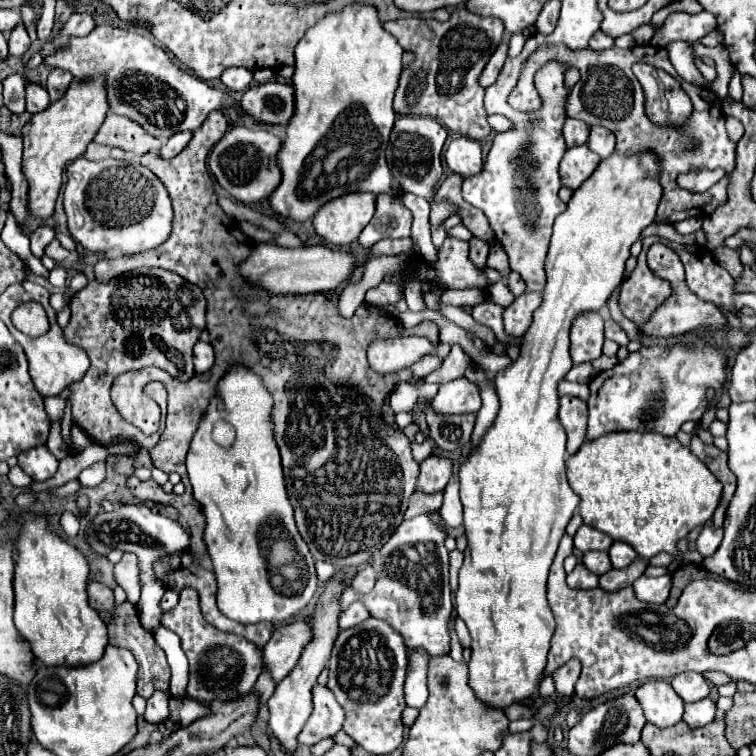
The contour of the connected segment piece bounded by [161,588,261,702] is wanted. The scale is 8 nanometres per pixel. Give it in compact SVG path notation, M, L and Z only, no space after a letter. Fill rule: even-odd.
M183 590L179 594L179 604L163 614L161 624L181 638L181 648L187 654L191 668L187 688L199 690L201 700L225 702L235 700L253 690L255 680L261 672L261 652L247 638L219 632L211 624L207 624L203 614L199 612L199 598L195 590Z

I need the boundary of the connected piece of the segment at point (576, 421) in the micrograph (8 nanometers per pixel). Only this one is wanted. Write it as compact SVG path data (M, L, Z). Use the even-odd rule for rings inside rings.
M563 396L559 400L559 422L567 432L567 452L575 454L585 442L587 432L587 404L575 396Z

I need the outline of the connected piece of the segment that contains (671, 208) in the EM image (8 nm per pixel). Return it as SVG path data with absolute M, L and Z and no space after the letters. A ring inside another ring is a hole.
M645 44L645 46L633 46L633 48L629 48L629 50L609 48L609 50L601 50L601 52L595 52L595 50L591 50L591 48L587 48L587 50L577 50L577 52L569 52L569 50L563 48L563 46L559 46L559 48L557 48L557 46L539 48L539 50L529 58L529 62L525 64L525 68L523 68L523 72L521 72L521 78L519 78L519 84L517 84L515 90L509 94L509 104L511 104L513 108L517 108L517 110L527 110L527 112L539 110L539 108L541 108L543 102L541 102L541 96L539 96L539 92L537 92L537 88L535 88L534 76L535 72L537 72L541 66L545 66L545 64L551 62L551 60L555 60L555 62L559 62L559 64L565 64L565 66L569 66L569 68L579 68L579 72L581 72L581 80L569 90L569 96L567 96L567 102L565 102L565 112L567 112L567 116L579 118L579 120L583 120L583 122L589 124L589 126L595 126L595 124L597 124L597 126L611 128L611 130L615 132L615 136L617 136L617 152L621 152L621 154L633 154L633 152L639 152L639 150L643 150L643 148L651 148L651 150L657 152L657 156L661 158L661 186L663 186L663 198L661 198L661 204L659 204L659 210L657 210L657 222L667 222L667 224L671 224L671 222L679 222L679 220L685 220L685 218L709 216L719 204L725 202L725 198L727 198L727 176L721 178L715 186L711 186L711 188L709 188L707 192L703 192L703 194L695 194L695 192L689 192L689 190L685 190L685 188L679 188L677 182L675 182L675 178L677 178L679 172L687 172L687 170L693 168L693 166L723 168L723 170L729 174L729 172L735 168L735 142L731 142L729 136L727 136L725 118L723 118L723 112L721 112L721 100L719 100L717 96L713 96L709 88L685 82L679 74L675 72L673 64L669 62L665 48L655 48L655 46L649 46L649 44ZM637 62L643 62L658 69L662 67L663 70L673 76L673 78L677 78L685 92L691 96L693 112L691 112L688 122L683 127L675 129L657 126L651 124L651 120L645 116L645 110L643 110L643 90L641 90L641 86L639 86L639 82L637 82L633 70L631 70L631 66ZM689 140L699 140L699 142L697 142L699 146L697 146L697 148L691 147L691 142L696 141Z

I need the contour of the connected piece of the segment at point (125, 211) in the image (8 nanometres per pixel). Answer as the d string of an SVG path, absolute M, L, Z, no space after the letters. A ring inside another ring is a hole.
M77 158L67 166L63 208L71 236L87 252L107 252L121 248L123 254L137 254L157 248L171 232L171 198L161 180L141 164L127 160L87 160Z

